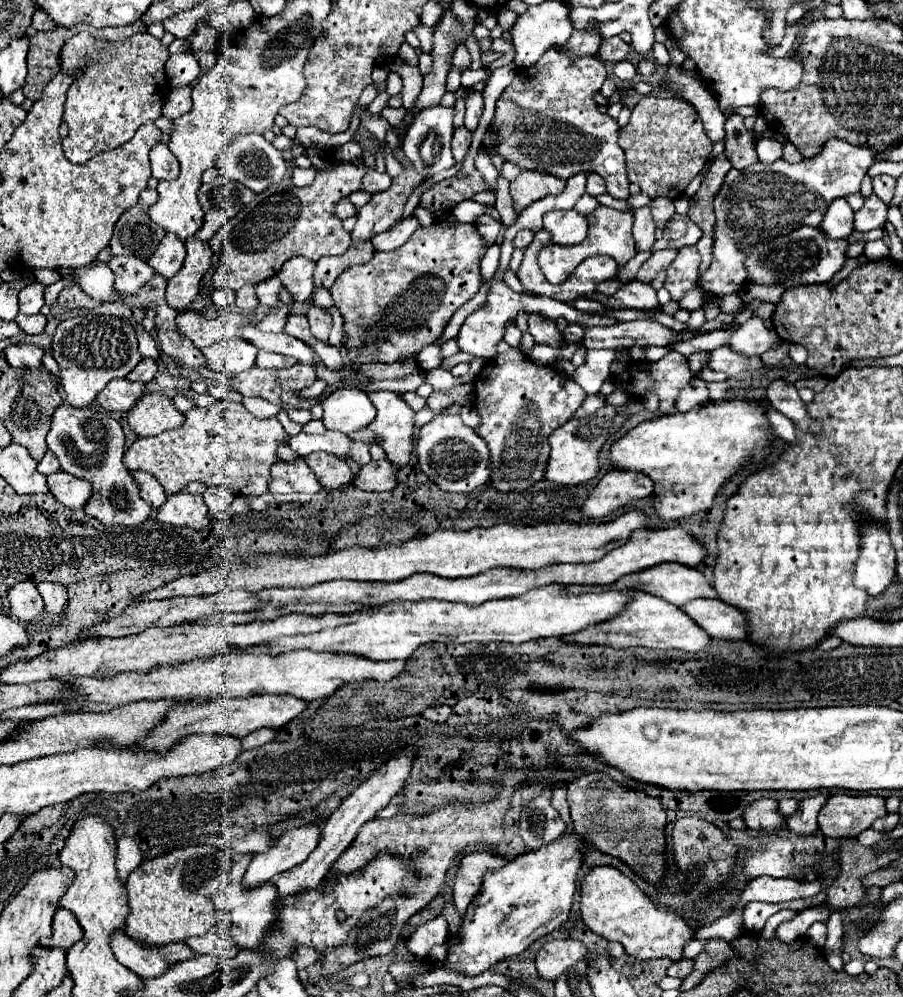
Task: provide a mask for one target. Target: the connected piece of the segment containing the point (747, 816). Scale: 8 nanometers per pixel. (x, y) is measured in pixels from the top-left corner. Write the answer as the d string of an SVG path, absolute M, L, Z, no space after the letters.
M761 798L749 808L745 808L743 822L751 830L763 830L763 832L777 832L783 826L783 814L779 812L779 806L775 800Z

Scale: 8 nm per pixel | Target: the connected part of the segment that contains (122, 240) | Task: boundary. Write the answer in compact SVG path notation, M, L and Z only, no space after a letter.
M147 188L141 192L137 204L129 208L115 224L113 238L111 238L111 254L133 254L139 258L149 258L161 238L165 236L165 230L149 220L149 206L155 204L157 192L153 188Z

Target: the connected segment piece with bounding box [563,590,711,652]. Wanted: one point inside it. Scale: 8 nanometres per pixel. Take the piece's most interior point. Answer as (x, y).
(648, 621)

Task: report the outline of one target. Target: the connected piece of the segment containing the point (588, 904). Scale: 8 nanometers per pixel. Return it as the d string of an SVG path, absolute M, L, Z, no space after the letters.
M599 866L599 868L593 868L583 880L581 880L581 918L583 918L583 922L585 922L585 926L589 928L589 930L593 930L595 934L599 934L599 936L603 936L605 940L617 940L617 942L621 942L623 944L623 948L625 948L625 952L627 954L631 954L631 956L635 956L635 958L641 958L641 960L649 960L649 958L669 958L669 960L679 960L681 958L681 952L683 952L683 946L685 946L685 942L689 942L689 940L693 940L693 934L695 934L695 930L697 930L697 924L695 924L695 928L689 928L689 924L687 924L687 920L683 920L683 918L679 918L679 916L675 916L673 912L667 912L665 908L661 908L661 906L655 906L625 874L621 874L617 868L611 868L611 866Z

